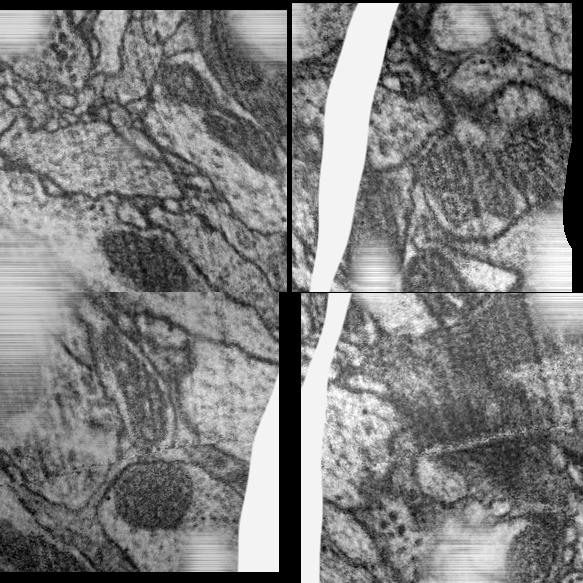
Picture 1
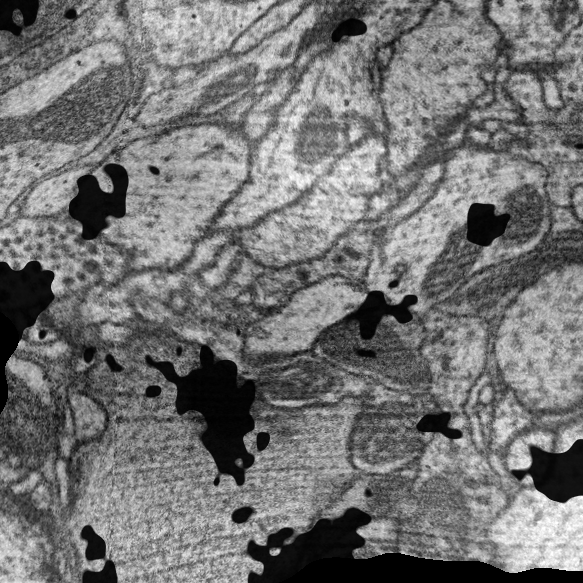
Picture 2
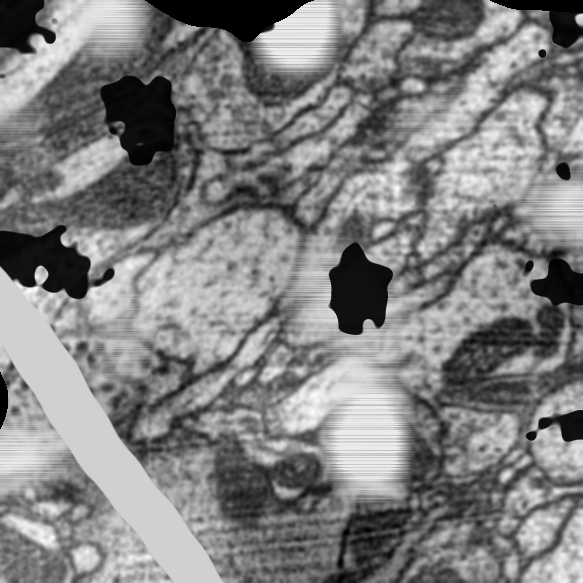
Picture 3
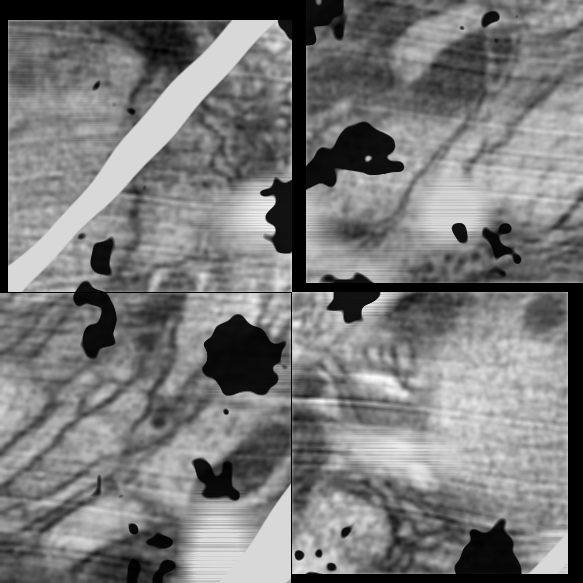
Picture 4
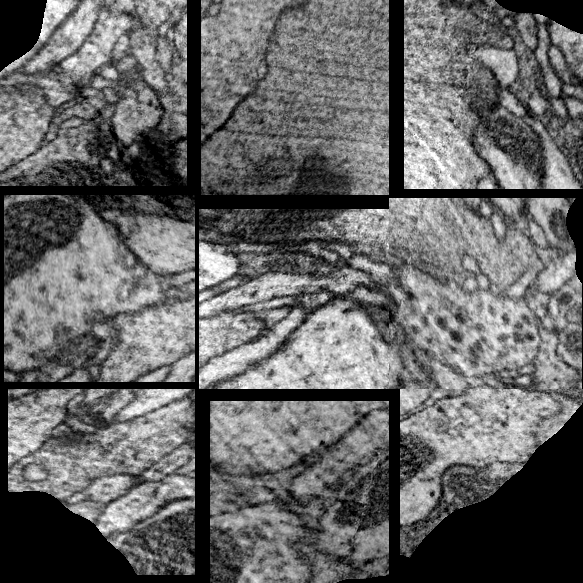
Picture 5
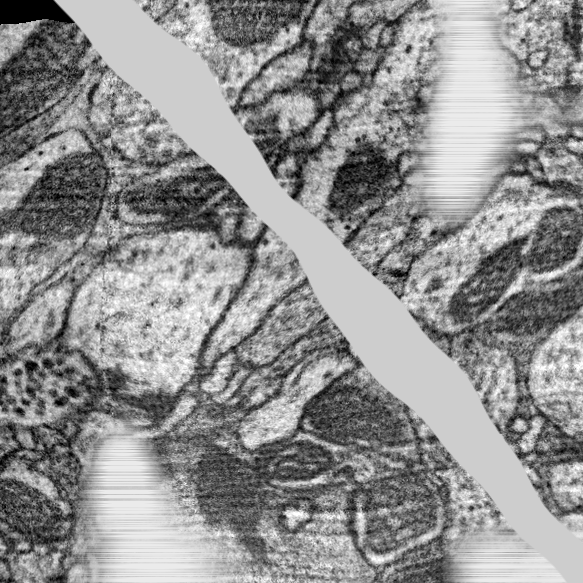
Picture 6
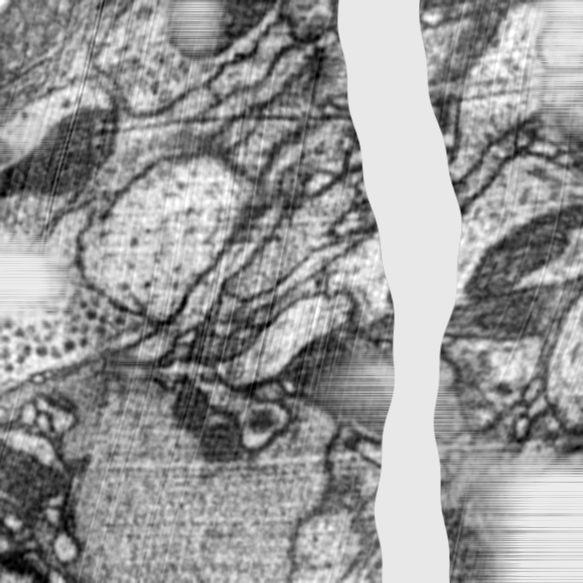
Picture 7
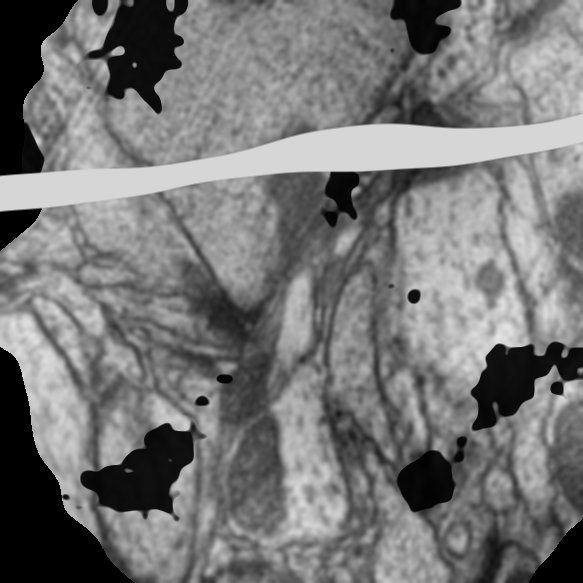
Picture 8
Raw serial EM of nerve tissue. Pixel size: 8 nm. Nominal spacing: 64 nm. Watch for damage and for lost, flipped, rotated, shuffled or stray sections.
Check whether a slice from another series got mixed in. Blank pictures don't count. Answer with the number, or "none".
none

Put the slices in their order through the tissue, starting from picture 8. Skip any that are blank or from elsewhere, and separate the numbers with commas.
8, 5, 4, 7, 3, 2, 6, 1

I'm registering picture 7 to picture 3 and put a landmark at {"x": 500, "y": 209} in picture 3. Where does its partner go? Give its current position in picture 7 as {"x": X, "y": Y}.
{"x": 518, "y": 132}

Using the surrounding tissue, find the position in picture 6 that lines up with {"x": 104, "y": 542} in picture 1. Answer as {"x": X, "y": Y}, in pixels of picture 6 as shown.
{"x": 39, "y": 139}

